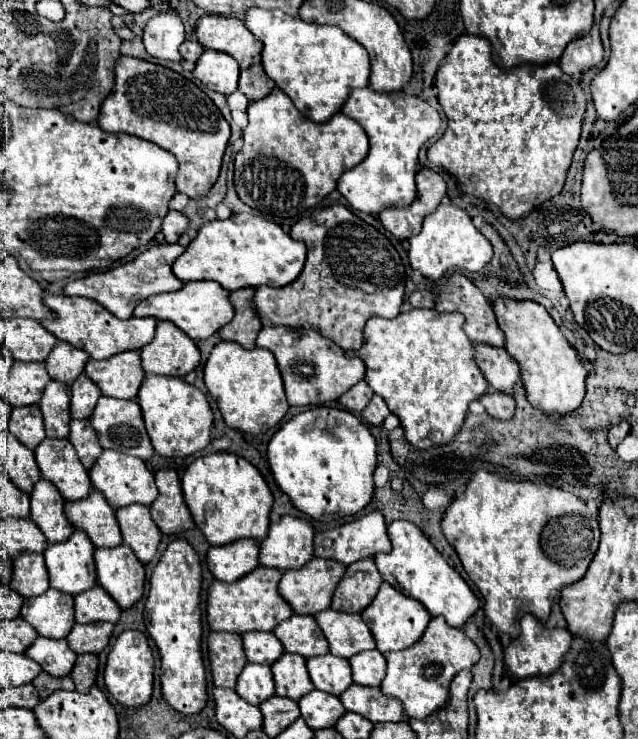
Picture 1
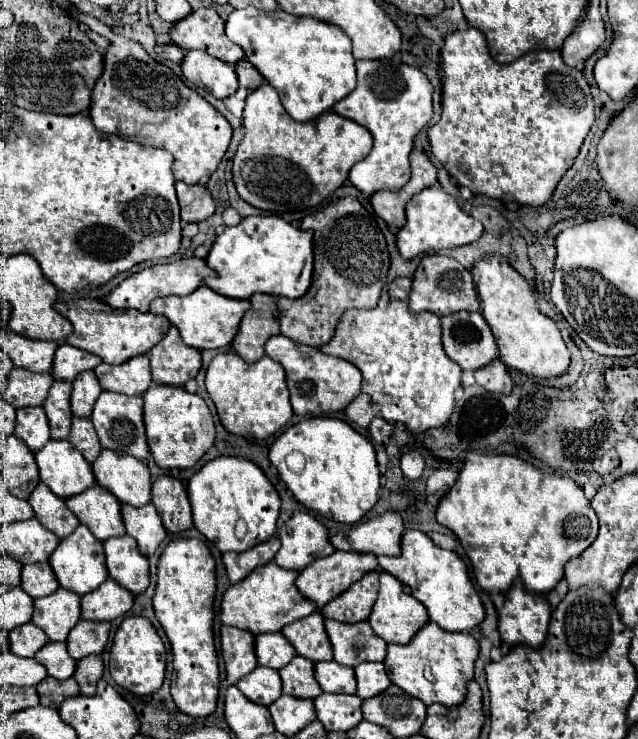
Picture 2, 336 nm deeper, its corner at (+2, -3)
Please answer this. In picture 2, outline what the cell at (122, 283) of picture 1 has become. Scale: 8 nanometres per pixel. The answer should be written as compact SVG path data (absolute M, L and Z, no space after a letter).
M183 257L183 259L177 259L177 261L171 261L171 263L163 263L163 265L153 265L153 267L147 267L143 271L137 271L133 273L131 277L123 279L107 297L105 297L105 303L115 307L115 309L137 309L141 313L147 313L149 311L149 303L157 297L165 297L165 295L187 295L187 293L193 293L201 283L203 283L203 277L207 275L215 275L213 269L209 269L205 265L203 259L197 259L197 257Z

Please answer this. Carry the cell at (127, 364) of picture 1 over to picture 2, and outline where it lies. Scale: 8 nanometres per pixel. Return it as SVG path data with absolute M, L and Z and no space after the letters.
M137 355L121 365L101 363L93 371L101 387L113 393L143 395L151 385L151 371L149 371L147 355Z

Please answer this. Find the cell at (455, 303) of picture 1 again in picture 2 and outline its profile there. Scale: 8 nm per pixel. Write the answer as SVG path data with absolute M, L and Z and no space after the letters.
M425 255L413 275L409 307L413 313L431 311L435 315L449 315L457 311L479 311L479 299L471 279L471 271L467 271L461 263L457 263L447 255Z

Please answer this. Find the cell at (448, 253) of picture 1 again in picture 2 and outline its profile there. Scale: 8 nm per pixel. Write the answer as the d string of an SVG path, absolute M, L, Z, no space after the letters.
M429 187L417 193L407 203L407 223L397 233L397 247L403 259L415 259L421 253L475 243L481 235L483 235L481 221L473 219L471 215L465 215L453 195L445 193L441 187Z

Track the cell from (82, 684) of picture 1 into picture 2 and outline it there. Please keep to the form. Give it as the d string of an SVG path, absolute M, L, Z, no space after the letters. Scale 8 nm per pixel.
M91 655L91 657L79 659L73 677L79 683L81 695L95 695L97 681L103 677L103 661L101 661L101 657Z

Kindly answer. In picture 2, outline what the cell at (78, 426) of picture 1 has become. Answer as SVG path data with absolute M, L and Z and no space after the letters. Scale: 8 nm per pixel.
M73 417L73 425L71 425L71 433L67 437L79 451L81 455L93 463L101 451L101 445L99 445L99 439L97 439L97 433L93 429L93 423L91 419L81 419L81 417Z

